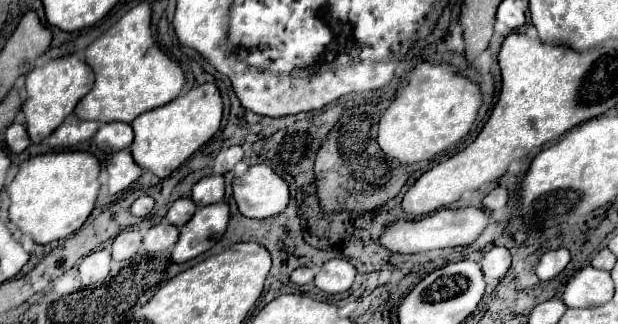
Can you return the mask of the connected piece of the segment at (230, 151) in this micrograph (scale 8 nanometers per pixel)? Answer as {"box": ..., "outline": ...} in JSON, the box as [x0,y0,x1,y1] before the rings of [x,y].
{"box":[212,146,244,174],"outline":[[[230,146],[230,148],[222,150],[222,152],[218,152],[218,156],[214,158],[214,168],[212,168],[214,174],[230,172],[234,168],[234,164],[242,160],[242,154],[244,154],[242,146]]]}

